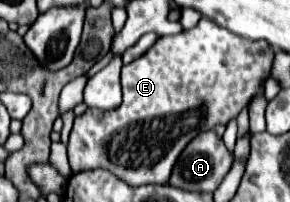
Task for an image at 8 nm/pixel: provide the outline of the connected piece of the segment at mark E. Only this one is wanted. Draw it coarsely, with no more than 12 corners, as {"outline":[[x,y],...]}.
{"outline":[[202,17],[122,67],[124,101],[86,109],[72,173],[168,183],[228,125],[274,51]]}

